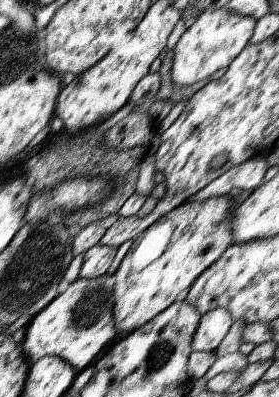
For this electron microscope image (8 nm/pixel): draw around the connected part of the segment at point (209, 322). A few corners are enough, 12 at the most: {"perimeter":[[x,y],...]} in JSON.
{"perimeter":[[229,310],[202,316],[192,351],[214,352],[233,325]]}

